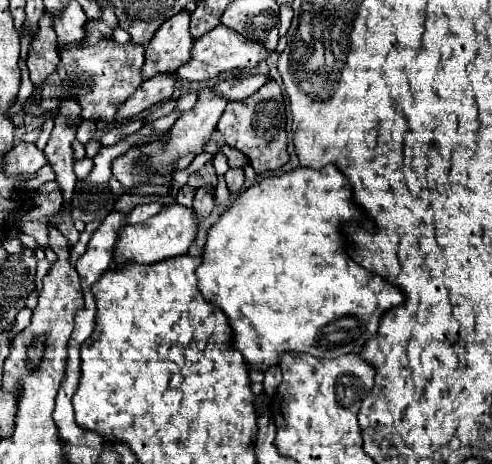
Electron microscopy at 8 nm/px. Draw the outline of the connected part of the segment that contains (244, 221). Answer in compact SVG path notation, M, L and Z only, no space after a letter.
M325 165L323 169L295 169L289 173L281 173L281 175L273 175L273 177L265 177L263 181L247 187L245 191L241 191L231 207L227 211L223 211L219 215L219 219L211 225L209 233L207 233L207 241L203 247L203 261L201 265L195 269L197 273L197 281L199 281L199 291L205 297L205 301L219 305L219 309L223 309L223 313L227 315L227 321L231 323L231 331L233 331L233 347L243 355L243 359L247 361L249 369L253 371L261 371L265 373L267 369L279 365L279 355L283 353L309 353L317 359L337 359L341 355L347 353L359 353L365 345L365 341L377 333L377 325L379 325L379 315L383 315L387 309L397 307L403 303L403 293L387 283L385 279L381 279L379 275L363 269L361 265L357 265L343 249L343 233L341 233L341 225L349 223L349 221L363 221L365 213L355 207L353 203L353 195L351 195L351 185L347 181L347 177L343 173L339 173L339 169L335 165Z

